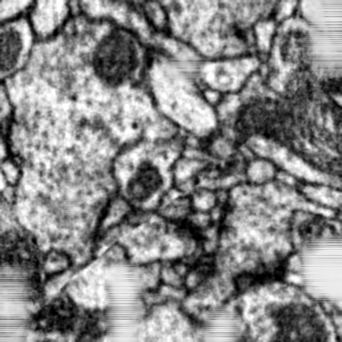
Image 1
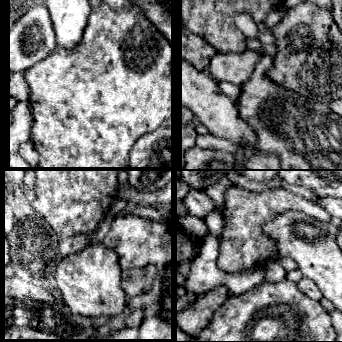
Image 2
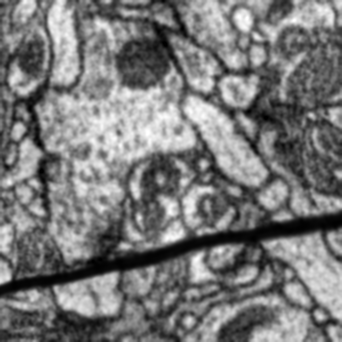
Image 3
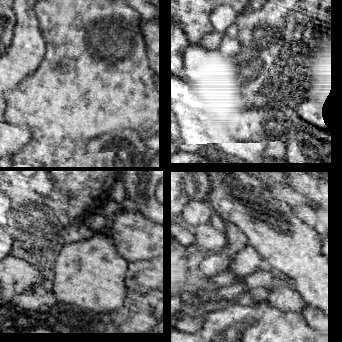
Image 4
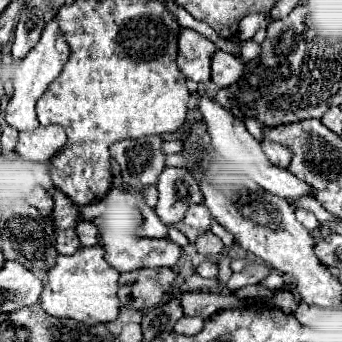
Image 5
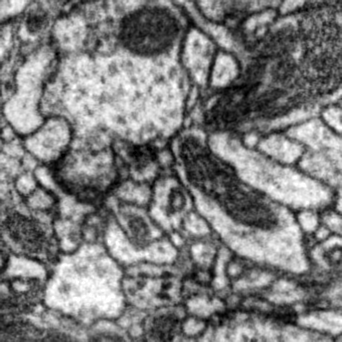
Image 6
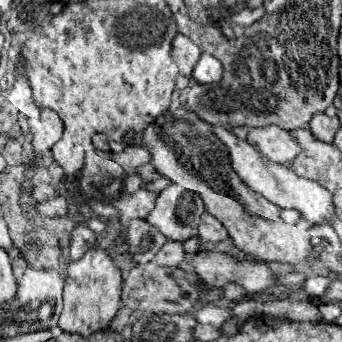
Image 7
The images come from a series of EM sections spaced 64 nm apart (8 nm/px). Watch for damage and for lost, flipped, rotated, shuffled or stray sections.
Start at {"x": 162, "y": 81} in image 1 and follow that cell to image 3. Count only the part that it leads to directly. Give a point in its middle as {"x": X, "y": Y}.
{"x": 236, "y": 156}

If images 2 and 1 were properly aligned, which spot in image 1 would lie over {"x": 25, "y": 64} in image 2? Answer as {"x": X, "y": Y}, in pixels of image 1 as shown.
{"x": 6, "y": 75}

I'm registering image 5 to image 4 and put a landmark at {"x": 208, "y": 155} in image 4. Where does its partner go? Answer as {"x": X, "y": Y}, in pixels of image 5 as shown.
{"x": 205, "y": 165}

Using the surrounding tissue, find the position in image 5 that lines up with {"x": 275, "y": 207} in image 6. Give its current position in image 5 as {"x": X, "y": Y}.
{"x": 275, "y": 206}

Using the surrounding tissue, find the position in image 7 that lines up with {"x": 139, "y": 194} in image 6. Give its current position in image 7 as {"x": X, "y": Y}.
{"x": 151, "y": 200}

